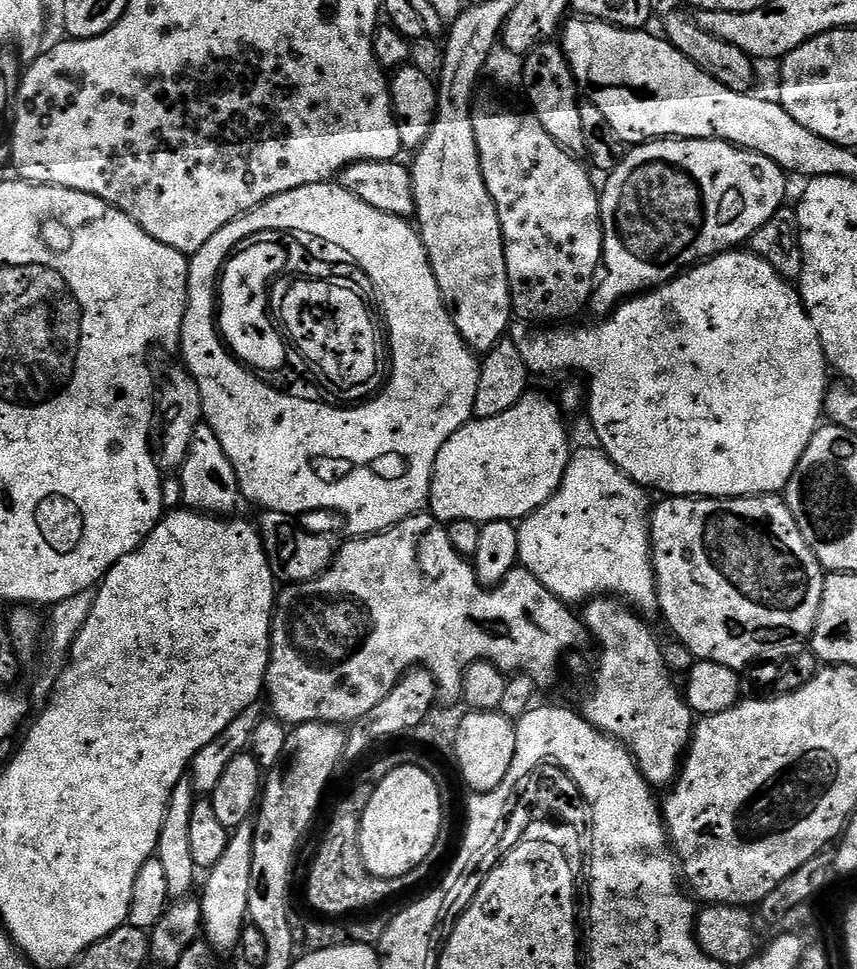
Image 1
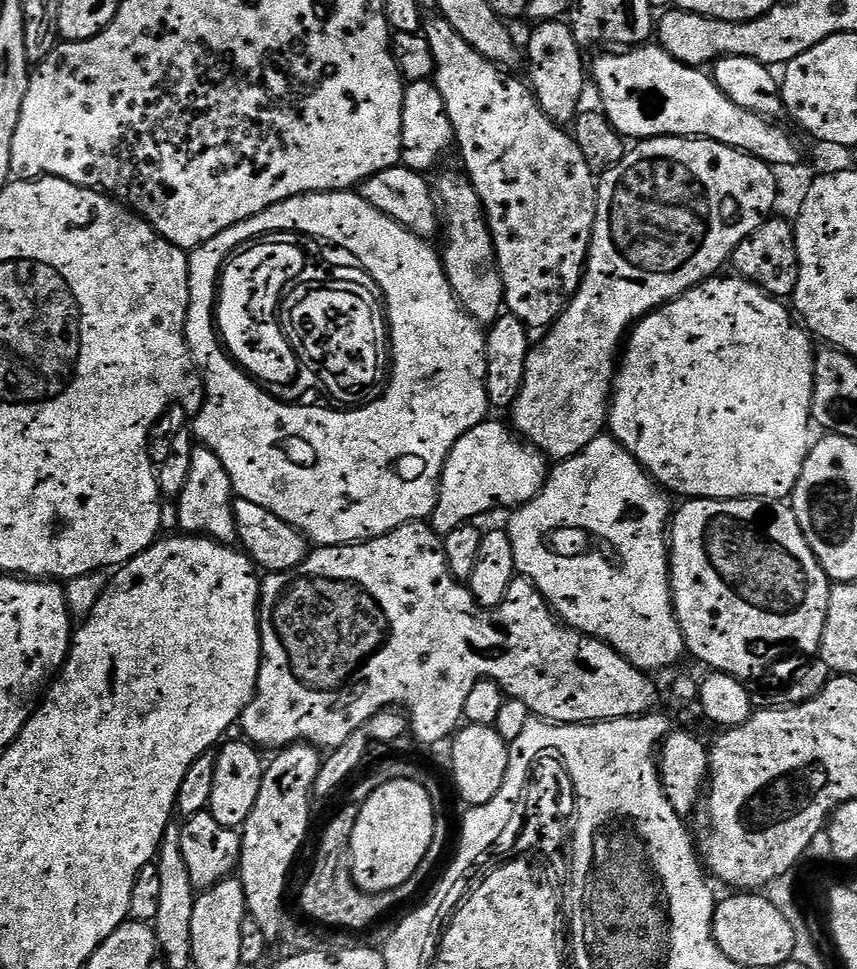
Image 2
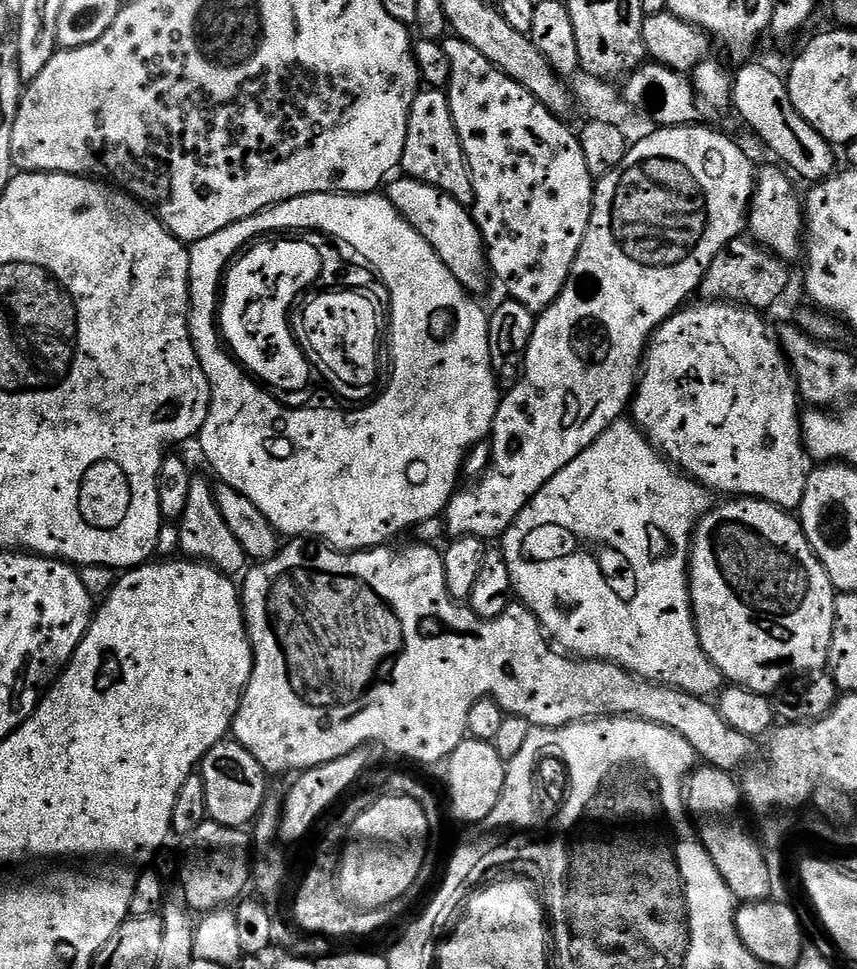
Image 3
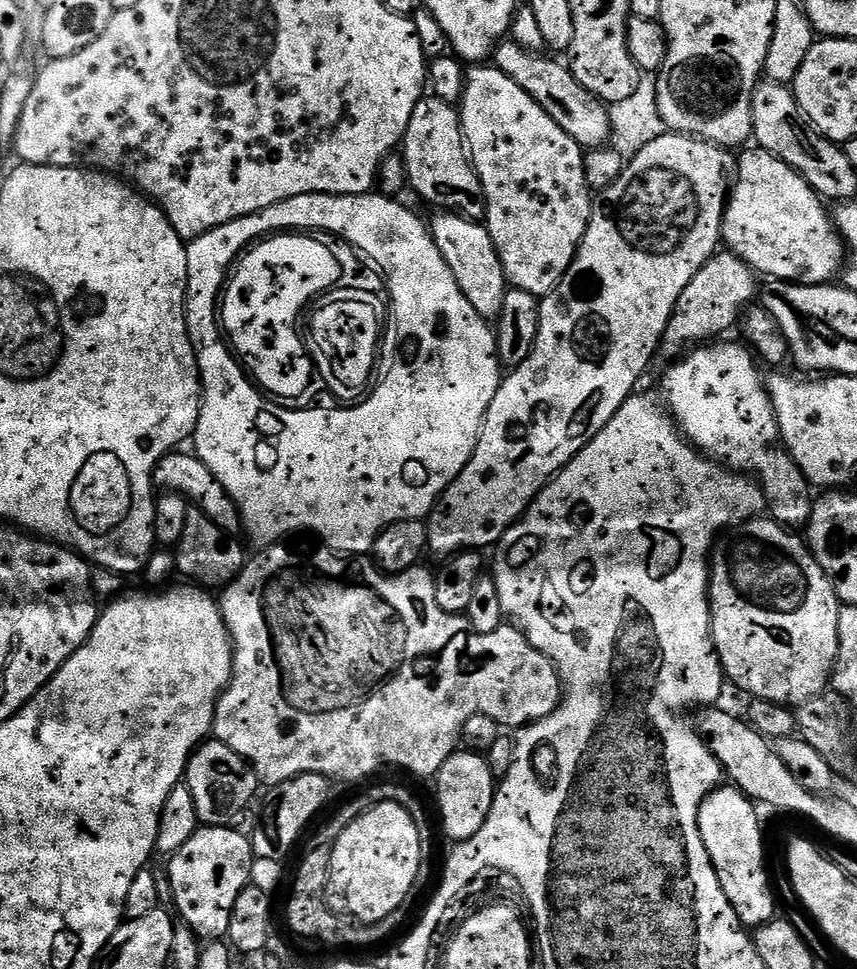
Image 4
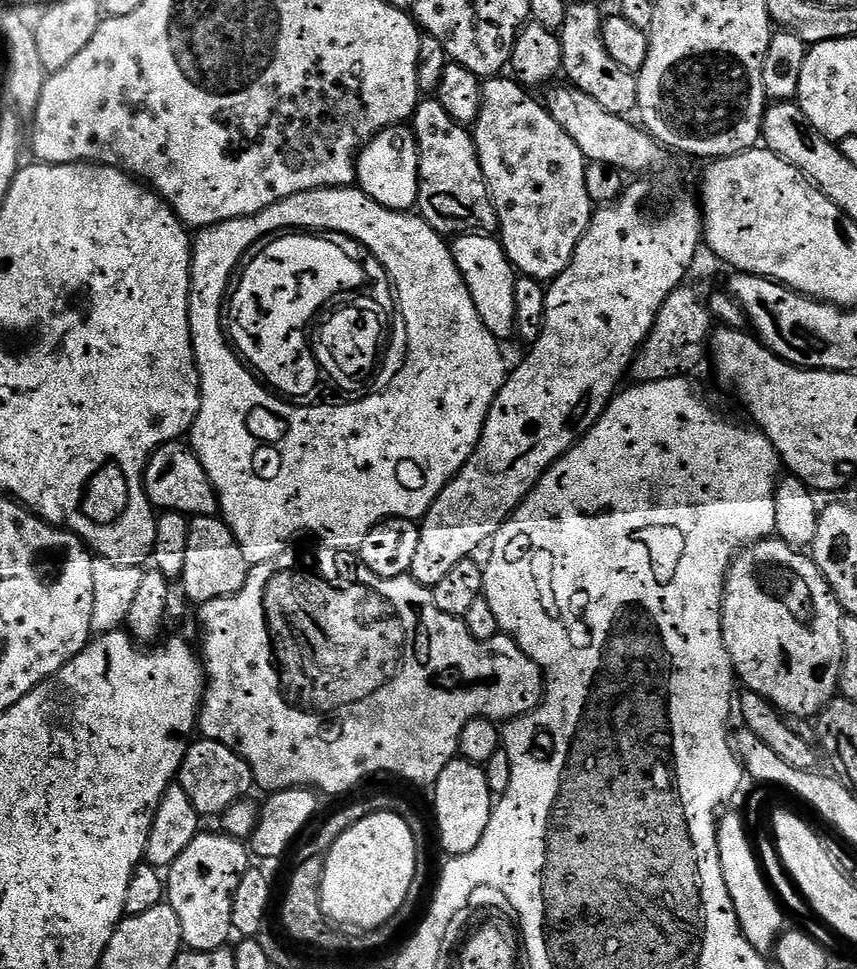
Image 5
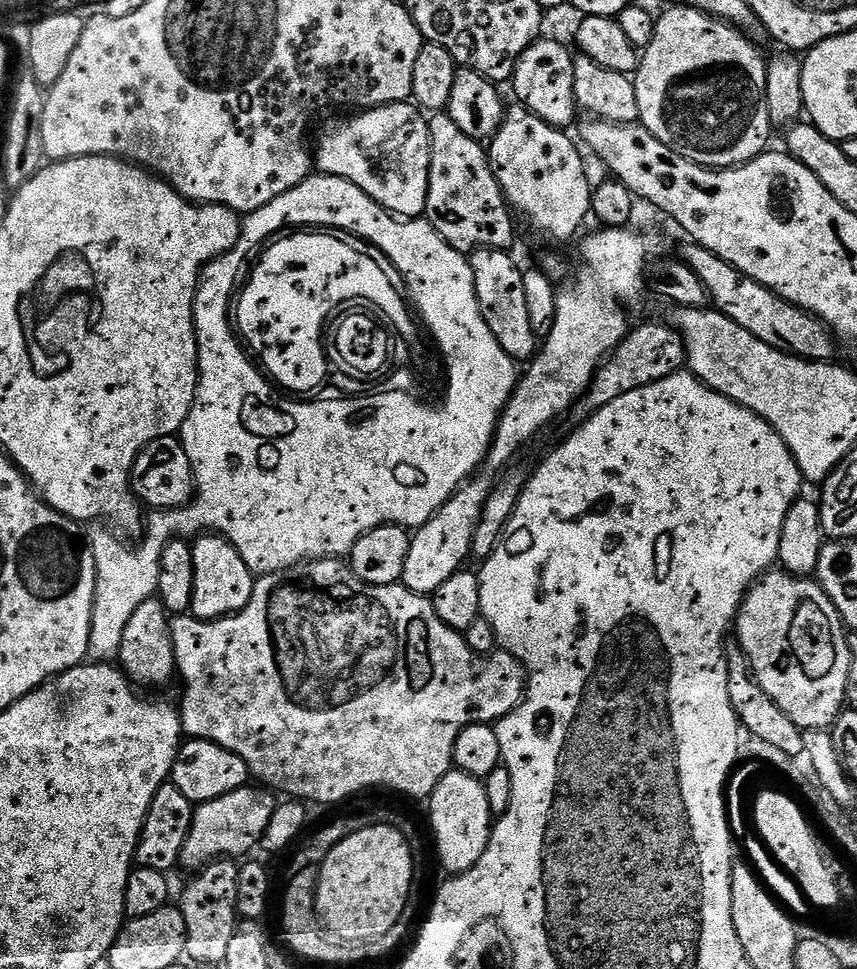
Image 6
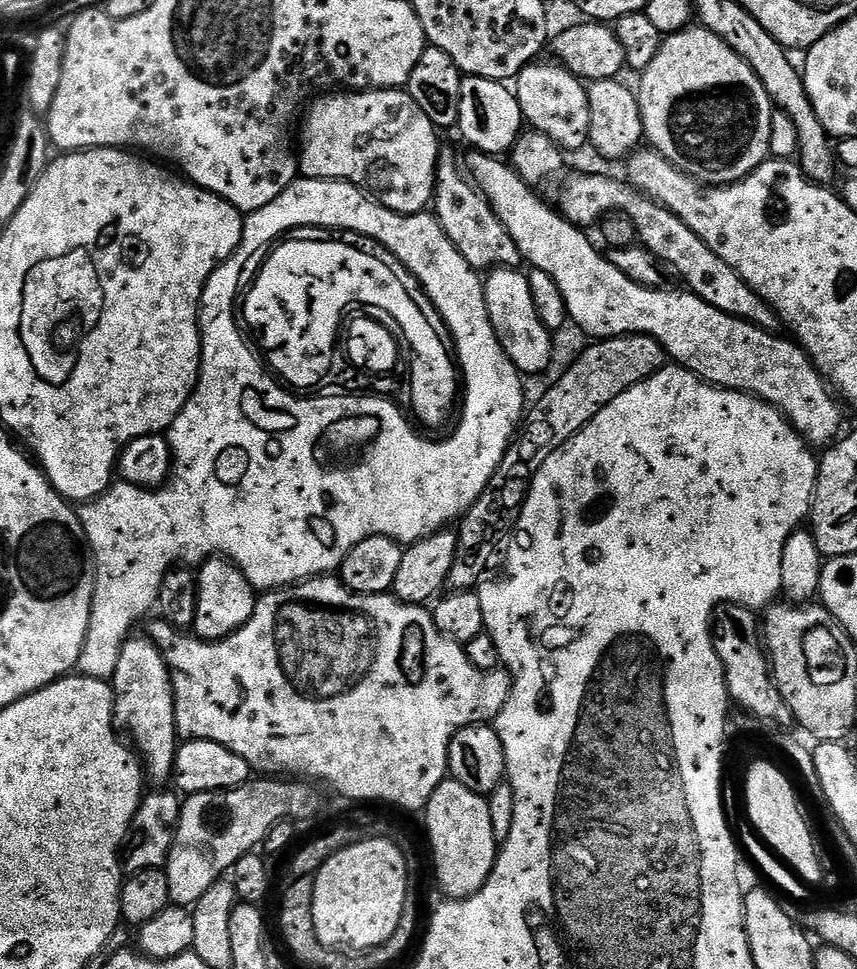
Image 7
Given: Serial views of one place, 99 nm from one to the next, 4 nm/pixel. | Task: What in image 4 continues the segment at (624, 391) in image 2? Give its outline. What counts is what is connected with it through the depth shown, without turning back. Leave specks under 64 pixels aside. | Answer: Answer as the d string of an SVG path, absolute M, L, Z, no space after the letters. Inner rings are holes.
M724 342L697 346L669 367L673 368L664 376L668 387L667 407L683 435L703 455L717 462L748 460L747 471L760 475L758 480L766 493L771 519L796 530L799 524L807 525L812 517L813 489L787 451L780 446L775 448L778 444L776 415L753 349L743 343L720 343Z

